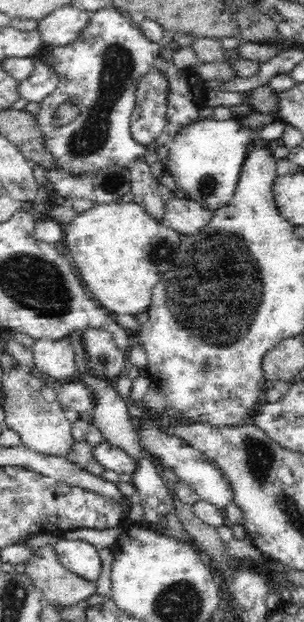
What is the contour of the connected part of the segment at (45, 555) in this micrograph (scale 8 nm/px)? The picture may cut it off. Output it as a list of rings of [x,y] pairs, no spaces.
[[[43,542],[25,565],[33,584],[42,590],[44,601],[54,606],[73,606],[95,594],[95,582],[67,570],[57,559],[56,550],[51,544]]]

